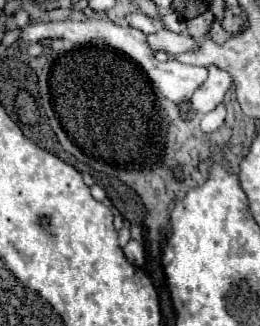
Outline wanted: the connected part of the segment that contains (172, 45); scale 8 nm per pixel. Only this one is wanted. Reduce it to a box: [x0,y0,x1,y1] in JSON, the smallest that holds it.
[148,26,196,56]

